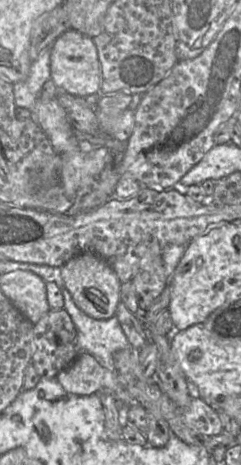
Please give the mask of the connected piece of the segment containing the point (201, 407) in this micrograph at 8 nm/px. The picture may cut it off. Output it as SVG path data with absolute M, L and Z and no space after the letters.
M192 397L187 406L180 407L183 422L202 435L218 435L223 432L218 410L199 397Z

